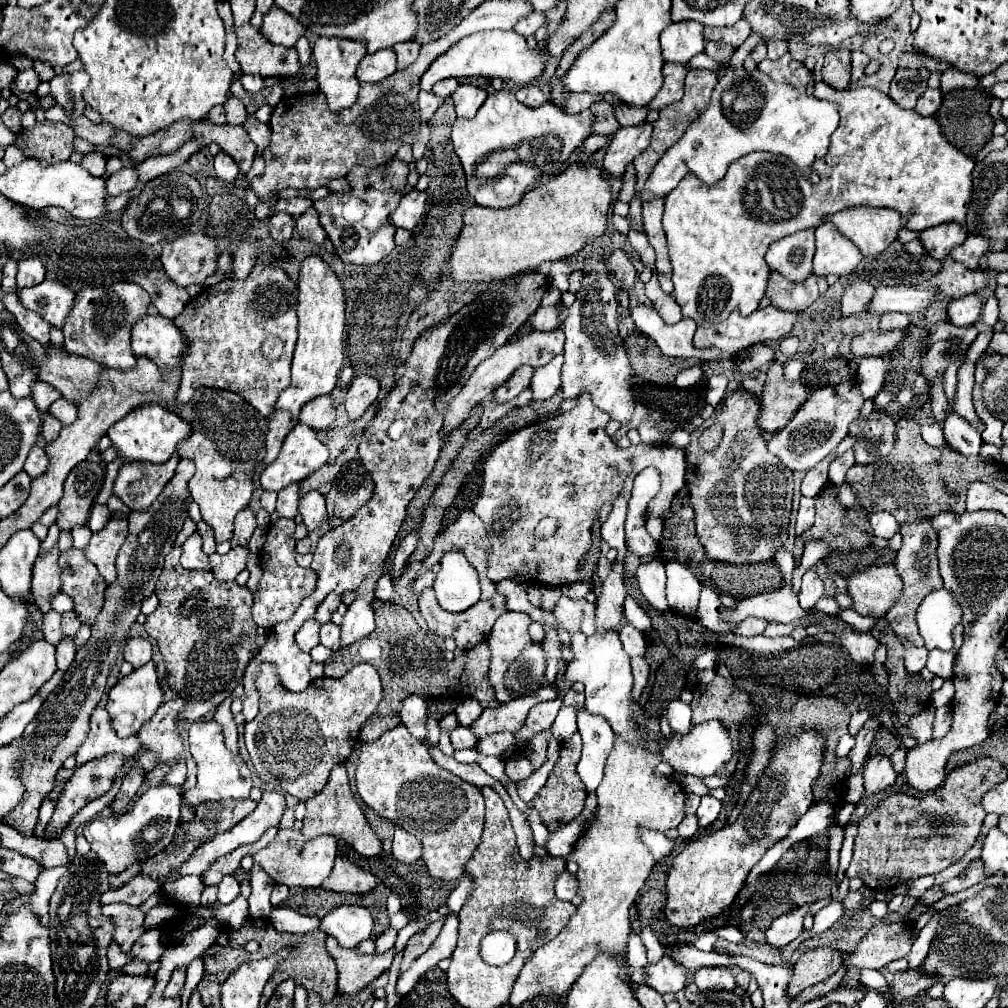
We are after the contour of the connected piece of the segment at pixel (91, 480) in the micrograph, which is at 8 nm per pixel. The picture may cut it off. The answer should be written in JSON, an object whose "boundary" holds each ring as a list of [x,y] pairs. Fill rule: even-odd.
{"boundary":[[[80,462],[76,464],[66,482],[64,482],[64,496],[58,504],[58,526],[60,530],[72,530],[78,524],[84,524],[90,516],[90,508],[102,490],[104,482],[104,466],[94,462]]]}

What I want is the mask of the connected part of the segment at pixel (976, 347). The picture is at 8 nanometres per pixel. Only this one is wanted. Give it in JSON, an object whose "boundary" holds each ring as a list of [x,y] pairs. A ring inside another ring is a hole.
{"boundary":[[[990,330],[980,332],[980,334],[976,336],[976,340],[974,340],[974,342],[968,346],[966,356],[964,356],[964,362],[976,362],[976,360],[978,360],[978,358],[984,354],[984,350],[988,348],[990,340],[992,340],[992,332],[990,332]]]}

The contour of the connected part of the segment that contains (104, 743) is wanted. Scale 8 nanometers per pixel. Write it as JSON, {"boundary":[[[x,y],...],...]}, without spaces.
{"boundary":[[[98,706],[90,716],[90,732],[76,752],[76,762],[84,764],[90,762],[92,758],[100,758],[102,754],[110,752],[118,752],[130,758],[132,754],[136,754],[136,750],[140,750],[138,736],[118,738],[110,714],[106,712],[106,708]]]}

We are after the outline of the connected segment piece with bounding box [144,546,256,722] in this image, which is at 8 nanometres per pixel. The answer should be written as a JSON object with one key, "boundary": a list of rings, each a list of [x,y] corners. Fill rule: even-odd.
{"boundary":[[[174,546],[170,554],[164,558],[162,574],[158,576],[154,594],[158,596],[158,608],[146,618],[144,628],[150,638],[158,642],[158,648],[164,656],[168,668],[168,684],[188,698],[188,706],[182,712],[184,720],[196,722],[208,712],[212,712],[240,682],[244,668],[250,662],[250,648],[256,640],[256,624],[252,620],[252,594],[246,586],[238,586],[236,582],[220,582],[210,572],[186,570],[180,564],[182,548]]]}

